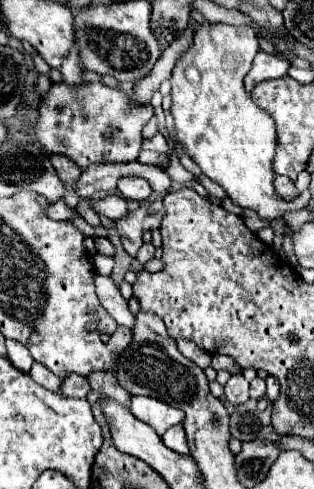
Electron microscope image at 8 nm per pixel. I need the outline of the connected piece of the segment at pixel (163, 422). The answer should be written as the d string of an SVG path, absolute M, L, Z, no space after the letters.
M131 397L131 413L139 421L151 425L157 435L163 435L169 427L179 425L185 419L185 413L181 409L161 403L153 397Z

